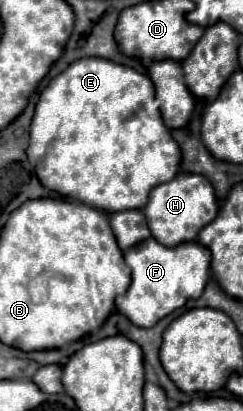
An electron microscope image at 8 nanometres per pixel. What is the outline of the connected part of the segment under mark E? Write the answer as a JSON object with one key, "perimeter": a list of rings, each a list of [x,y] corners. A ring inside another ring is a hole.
{"perimeter":[[[80,58],[50,80],[36,104],[26,154],[46,188],[106,212],[144,208],[150,190],[172,180],[182,160],[180,146],[164,126],[158,104],[154,102],[154,84],[150,84],[150,78],[106,58]]]}

